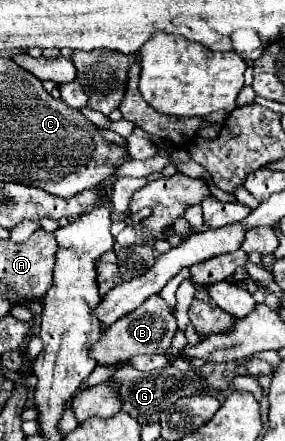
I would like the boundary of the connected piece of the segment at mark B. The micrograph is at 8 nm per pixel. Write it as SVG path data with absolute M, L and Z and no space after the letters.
M154 294L132 314L126 314L124 318L116 320L112 326L108 326L108 330L102 332L102 338L92 346L90 354L98 364L124 366L136 354L166 354L176 330L178 330L178 326L176 326L172 308L166 304L166 300L160 294Z

